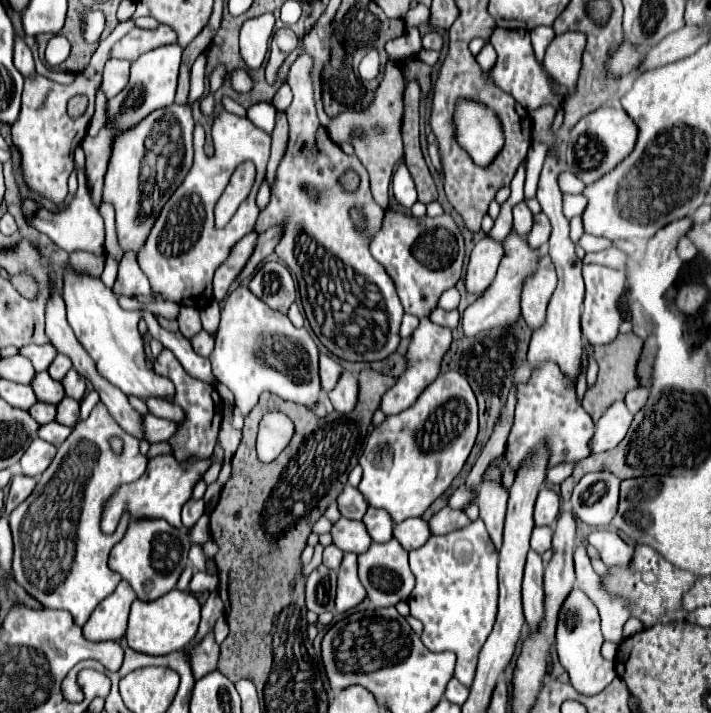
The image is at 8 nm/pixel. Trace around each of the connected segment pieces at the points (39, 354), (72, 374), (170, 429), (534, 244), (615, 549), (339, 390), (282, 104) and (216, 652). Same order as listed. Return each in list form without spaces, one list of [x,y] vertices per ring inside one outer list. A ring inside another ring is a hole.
[[[46,343],[46,345],[26,345],[26,347],[22,347],[18,353],[24,355],[24,357],[28,357],[28,359],[32,361],[34,369],[40,373],[40,371],[46,371],[46,369],[48,369],[50,361],[54,359],[54,355],[56,355],[58,351],[54,349],[54,345]]]
[[[70,369],[66,373],[66,377],[60,381],[62,387],[64,387],[64,393],[76,401],[80,401],[84,397],[84,391],[86,391],[86,379],[78,377],[78,373],[74,369]]]
[[[152,413],[142,415],[142,433],[148,443],[158,443],[158,441],[170,439],[174,435],[174,429],[176,429],[176,423],[170,419],[160,419]]]
[[[544,213],[534,215],[534,225],[532,225],[530,233],[526,235],[528,245],[532,249],[538,249],[548,241],[548,237],[550,237],[550,221],[548,221],[548,217]]]
[[[596,529],[588,535],[588,543],[596,547],[600,553],[600,559],[606,565],[626,565],[630,561],[630,555],[634,553],[634,547],[624,543],[614,531],[610,529]]]
[[[342,371],[338,385],[328,393],[334,409],[340,413],[348,413],[348,409],[354,409],[356,399],[358,399],[358,377],[350,371]]]
[[[284,83],[273,98],[272,104],[277,111],[285,111],[292,102],[292,91],[287,83]]]
[[[208,633],[206,639],[192,649],[190,657],[192,657],[194,677],[196,677],[196,679],[202,679],[204,675],[216,671],[218,657],[220,657],[220,647],[214,643],[214,637]]]

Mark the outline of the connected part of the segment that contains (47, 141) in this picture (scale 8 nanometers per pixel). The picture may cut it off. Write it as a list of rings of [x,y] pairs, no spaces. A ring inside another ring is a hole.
[[[122,21],[118,23],[118,27],[104,39],[100,41],[98,49],[94,51],[88,67],[84,71],[77,73],[76,80],[72,85],[60,85],[54,83],[42,75],[36,75],[34,81],[26,81],[24,83],[24,93],[22,93],[22,111],[18,121],[12,125],[12,143],[18,147],[20,151],[20,169],[22,169],[22,177],[24,177],[24,185],[38,193],[40,197],[48,199],[52,205],[60,205],[64,203],[66,195],[68,195],[68,177],[74,171],[74,157],[72,151],[76,145],[80,145],[88,123],[94,115],[94,97],[96,91],[100,87],[100,79],[104,65],[110,59],[110,49],[112,45],[124,37],[130,29],[134,27],[134,21]],[[74,95],[88,95],[90,103],[88,109],[82,117],[72,119],[66,113],[66,103],[70,97]]]

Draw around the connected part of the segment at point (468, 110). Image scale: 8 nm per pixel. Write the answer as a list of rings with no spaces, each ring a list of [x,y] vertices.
[[[458,99],[452,125],[456,143],[480,167],[488,167],[504,147],[504,131],[498,115],[480,101]]]

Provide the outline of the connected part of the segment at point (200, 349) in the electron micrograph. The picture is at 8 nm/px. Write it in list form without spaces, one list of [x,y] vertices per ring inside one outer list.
[[[200,331],[198,335],[194,335],[190,339],[190,343],[192,343],[192,349],[202,357],[208,357],[212,353],[212,349],[214,349],[214,339],[206,331]]]

